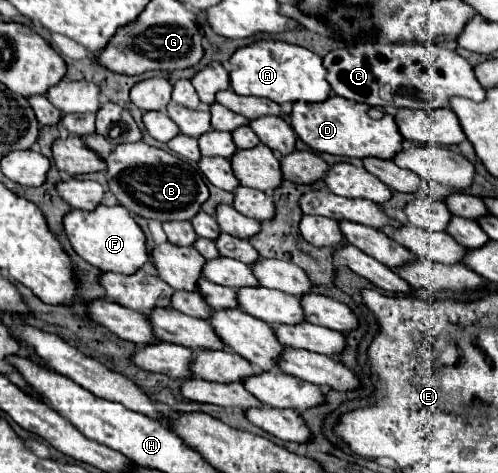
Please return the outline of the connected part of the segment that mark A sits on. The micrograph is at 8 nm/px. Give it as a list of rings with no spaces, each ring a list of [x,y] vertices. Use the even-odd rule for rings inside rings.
[[[260,40],[252,46],[240,48],[230,58],[230,82],[232,90],[240,96],[262,96],[274,100],[276,104],[284,102],[324,102],[330,96],[330,84],[326,80],[328,70],[322,64],[322,58],[314,52],[286,44]]]

